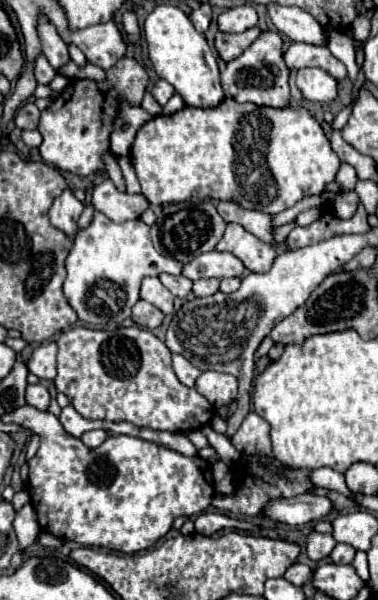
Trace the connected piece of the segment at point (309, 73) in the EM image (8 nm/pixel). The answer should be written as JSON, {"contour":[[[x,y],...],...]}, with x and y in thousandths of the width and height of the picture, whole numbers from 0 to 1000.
{"contour":[[[799,113],[783,123],[783,143],[810,167],[873,173],[894,163],[894,137],[852,113]]]}

